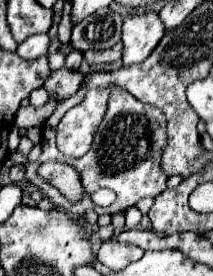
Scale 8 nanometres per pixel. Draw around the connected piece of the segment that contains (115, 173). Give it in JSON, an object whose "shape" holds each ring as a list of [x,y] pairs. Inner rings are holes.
{"shape":[[[114,86],[110,90],[106,116],[100,124],[100,134],[92,142],[92,152],[88,152],[80,162],[72,162],[70,158],[66,158],[58,152],[54,136],[56,136],[56,126],[58,126],[60,118],[72,106],[76,106],[80,102],[82,102],[82,88],[74,96],[58,102],[54,114],[46,120],[48,130],[42,130],[42,156],[38,158],[38,162],[26,162],[24,164],[26,166],[26,180],[36,184],[40,190],[44,190],[46,196],[52,198],[52,202],[56,206],[66,208],[66,212],[72,216],[84,216],[84,212],[90,208],[96,214],[114,214],[118,210],[126,210],[126,208],[134,206],[144,196],[158,196],[160,192],[164,192],[166,190],[166,174],[160,170],[160,156],[162,156],[162,148],[166,144],[166,118],[164,118],[164,114],[150,104],[142,104],[124,88]],[[48,160],[60,160],[60,162],[66,162],[78,170],[80,180],[84,184],[84,198],[80,202],[66,200],[58,188],[54,188],[52,184],[48,184],[44,178],[38,176],[40,164],[44,164]],[[98,188],[114,190],[116,192],[114,204],[110,204],[108,208],[98,208],[90,198],[90,194],[96,192]]]}

